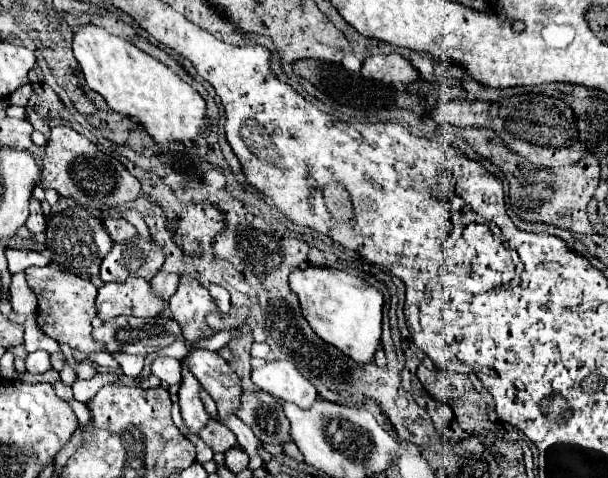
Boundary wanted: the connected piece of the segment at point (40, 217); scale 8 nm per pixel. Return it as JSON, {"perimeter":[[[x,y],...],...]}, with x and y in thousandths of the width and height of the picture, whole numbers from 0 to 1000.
{"perimeter":[[[51,414],[48,444],[51,444],[51,448],[48,448],[41,473],[48,477],[51,494],[61,502],[61,498],[71,490],[71,481],[74,481],[74,448],[71,448],[71,439],[67,439],[67,427],[64,427],[58,414]]]}

